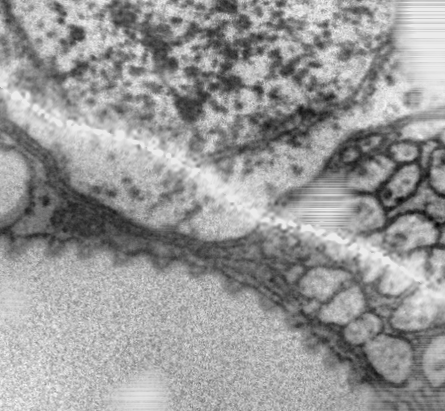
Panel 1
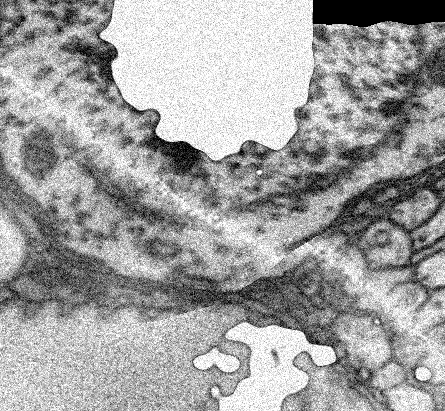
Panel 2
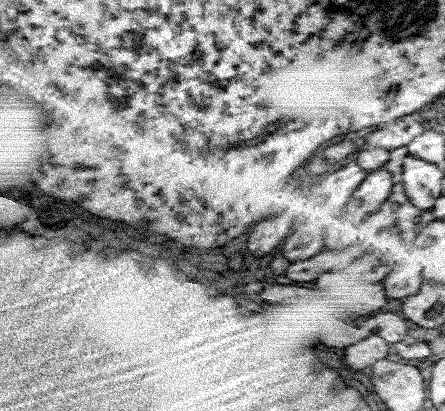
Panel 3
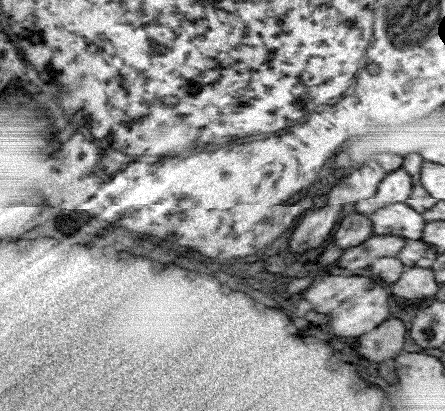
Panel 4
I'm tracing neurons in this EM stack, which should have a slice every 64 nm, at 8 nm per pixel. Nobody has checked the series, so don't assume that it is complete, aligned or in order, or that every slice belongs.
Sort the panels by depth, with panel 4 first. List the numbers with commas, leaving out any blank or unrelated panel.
4, 3, 1, 2

